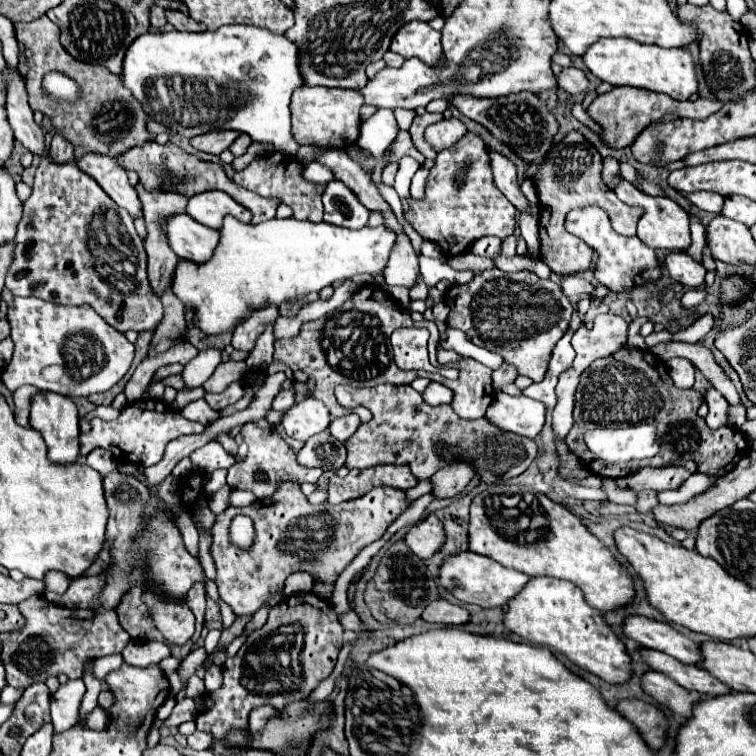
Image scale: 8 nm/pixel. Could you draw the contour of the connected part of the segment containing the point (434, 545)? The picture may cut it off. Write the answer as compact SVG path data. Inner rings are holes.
M427 518L427 520L423 520L423 524L413 526L405 534L405 544L411 548L413 554L427 560L441 550L441 546L445 544L445 538L447 536L445 536L441 520Z

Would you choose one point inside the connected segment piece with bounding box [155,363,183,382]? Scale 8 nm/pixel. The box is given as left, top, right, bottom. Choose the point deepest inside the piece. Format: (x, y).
(172, 369)

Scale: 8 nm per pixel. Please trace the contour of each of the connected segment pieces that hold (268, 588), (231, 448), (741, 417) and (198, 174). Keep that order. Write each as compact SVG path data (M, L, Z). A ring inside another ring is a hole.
M295 482L281 484L279 490L271 498L261 500L261 504L253 502L247 508L229 508L229 510L225 510L225 512L221 512L217 516L217 522L213 526L213 544L209 548L211 558L213 558L215 566L217 566L217 580L215 580L215 584L219 588L219 596L221 596L221 600L225 604L231 606L235 616L251 616L265 604L265 600L271 594L283 590L285 578L289 574L293 574L293 572L305 570L305 572L313 574L315 580L333 582L349 566L349 562L365 546L369 546L371 542L379 540L385 534L387 526L399 514L403 514L407 508L409 508L407 496L405 496L403 490L397 490L397 488L373 488L365 496L361 496L357 500L343 502L339 506L331 506L327 502L321 504L321 506L311 506L307 502L307 498L303 496L303 492L299 490L299 484L295 484ZM239 514L249 516L253 520L253 526L255 526L255 538L253 538L253 544L251 544L249 550L243 550L243 548L235 546L231 542L231 538L229 538L229 524Z
M221 432L221 436L217 436L215 438L217 442L221 442L221 446L227 450L227 454L231 454L231 456L237 456L237 442L229 436L229 432Z
M729 404L727 418L729 418L729 426L739 428L739 426L745 422L745 408L743 408L743 406L731 406L731 404Z
M147 142L145 146L141 148L131 148L129 152L121 154L117 158L117 162L125 168L125 170L135 170L139 174L139 180L145 184L147 190L155 190L155 188L161 188L161 190L171 190L171 192L179 192L179 194L185 194L185 196L195 196L195 194L201 194L201 192L207 192L207 190L221 190L221 192L227 192L235 202L239 202L241 206L245 206L253 218L251 218L251 224L259 224L263 220L269 220L269 218L275 218L275 212L277 212L277 206L281 204L281 200L277 198L263 198L255 192L249 192L241 186L237 186L233 180L229 180L223 172L223 166L221 164L211 164L211 162L203 162L187 152L183 152L179 146L175 144L157 144L157 142Z

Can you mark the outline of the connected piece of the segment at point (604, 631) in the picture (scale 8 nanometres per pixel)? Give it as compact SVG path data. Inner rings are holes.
M547 576L529 580L523 592L509 602L505 626L531 644L547 646L559 654L565 654L579 668L593 672L609 684L623 684L633 674L633 660L629 658L625 644L603 620L603 614L591 608L583 592L567 580L555 580Z

